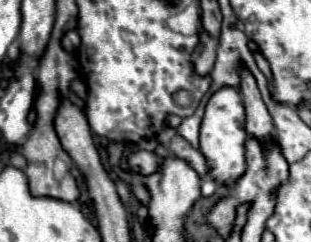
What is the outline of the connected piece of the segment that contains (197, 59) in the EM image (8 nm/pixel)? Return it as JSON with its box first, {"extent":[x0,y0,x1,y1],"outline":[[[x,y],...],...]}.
{"extent":[191,32,217,76],"outline":[[[201,32],[199,44],[191,54],[193,68],[199,76],[207,76],[211,72],[211,66],[215,64],[215,52],[217,52],[217,40],[207,36],[207,32]]]}

